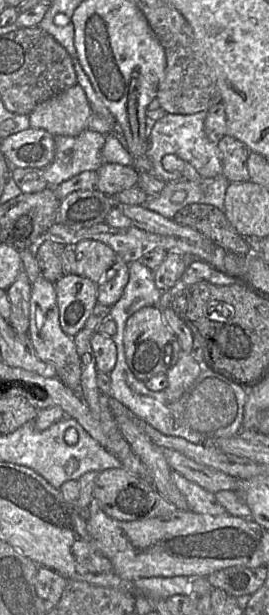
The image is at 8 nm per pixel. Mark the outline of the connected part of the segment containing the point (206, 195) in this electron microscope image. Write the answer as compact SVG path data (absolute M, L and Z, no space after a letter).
M222 174L211 179L167 182L159 196L149 198L143 206L169 220L191 204L205 204L223 211L229 185L230 182Z

